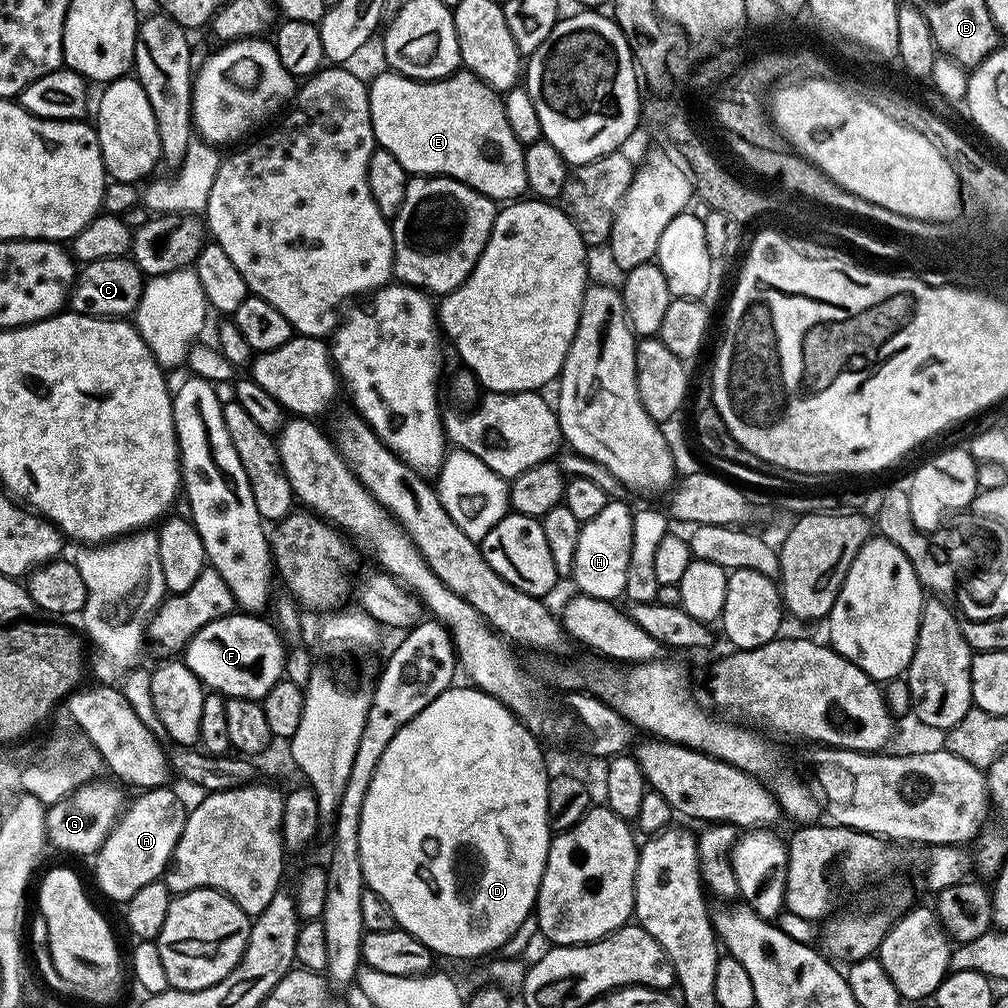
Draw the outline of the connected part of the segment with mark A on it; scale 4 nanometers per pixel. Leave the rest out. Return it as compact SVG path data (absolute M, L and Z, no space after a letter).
M165 786L141 791L140 797L121 811L112 833L95 853L96 884L110 899L126 902L142 886L163 877L186 819L186 807L170 789Z

